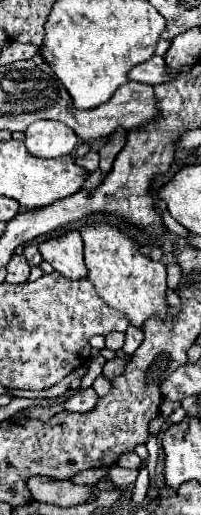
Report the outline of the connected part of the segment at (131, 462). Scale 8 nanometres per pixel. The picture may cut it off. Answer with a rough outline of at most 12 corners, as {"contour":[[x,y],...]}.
{"contour":[[134,451],[122,453],[120,467],[138,469],[142,459]]}

